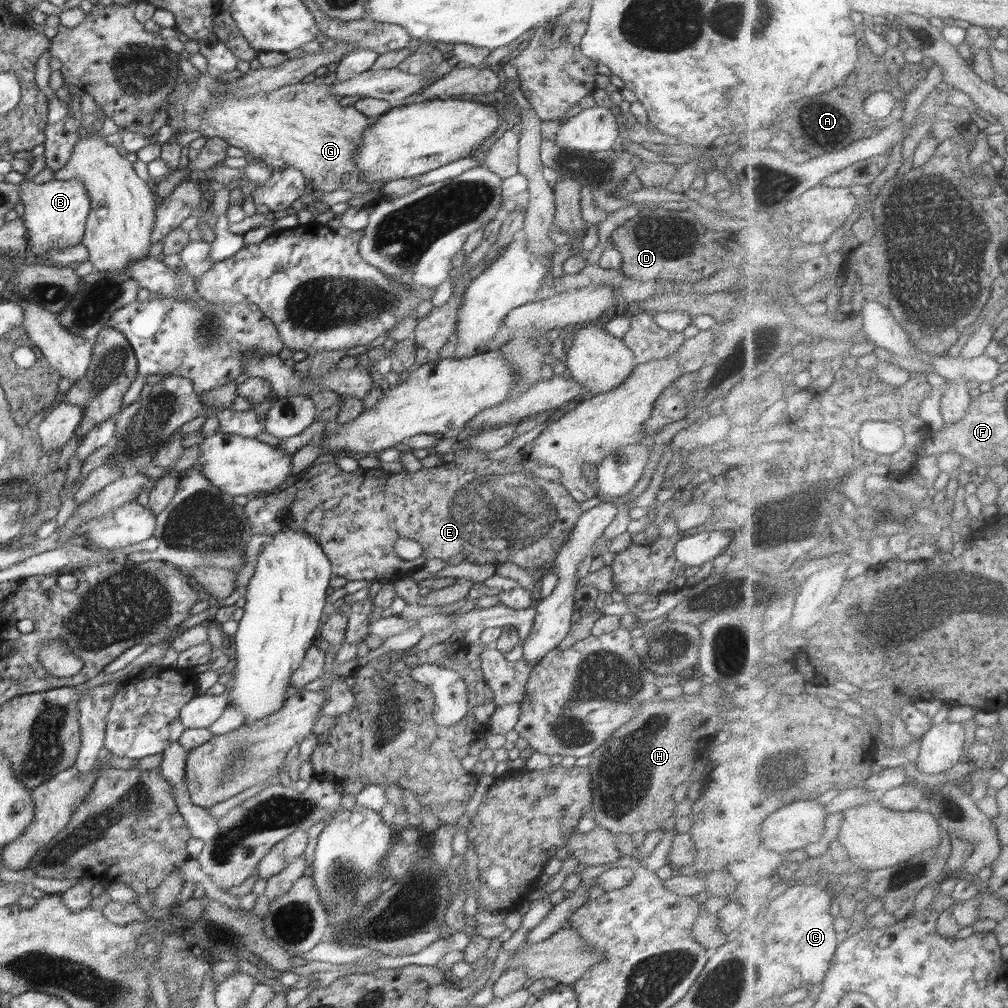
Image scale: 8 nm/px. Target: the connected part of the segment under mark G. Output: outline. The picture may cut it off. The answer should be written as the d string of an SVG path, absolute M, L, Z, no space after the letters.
M199 71L192 83L186 83L182 74L178 75L178 81L168 95L168 101L164 103L164 110L168 115L167 124L172 126L175 134L185 132L202 132L202 136L208 138L222 138L230 146L241 148L249 152L254 158L263 160L270 168L294 167L307 178L316 191L332 192L344 189L352 191L352 196L361 196L362 193L378 191L382 194L384 182L372 182L368 184L362 180L362 172L354 164L354 153L362 139L362 131L372 123L372 119L364 116L354 106L342 106L340 96L330 92L328 84L296 83L282 86L270 93L252 95L252 97L226 97L220 99L220 88L227 84L216 79L208 71Z

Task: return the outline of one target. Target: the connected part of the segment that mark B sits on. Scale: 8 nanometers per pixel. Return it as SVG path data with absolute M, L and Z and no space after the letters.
M14 170L8 172L4 180L6 183L16 184L20 190L20 201L24 205L22 222L26 230L25 238L33 259L44 261L44 256L50 252L81 244L91 207L91 198L82 180L52 179L36 184Z

